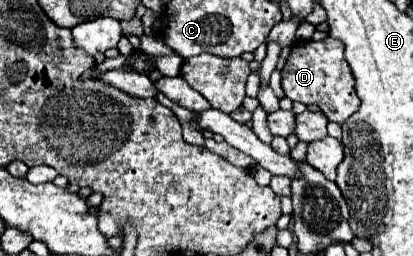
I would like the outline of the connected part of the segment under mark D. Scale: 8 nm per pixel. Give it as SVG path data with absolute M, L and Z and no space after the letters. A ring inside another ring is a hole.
M327 37L323 41L299 41L291 47L291 55L281 69L281 85L285 95L291 101L301 101L305 105L317 105L329 121L343 123L349 119L361 105L355 93L353 73L343 57L343 45L339 41Z

